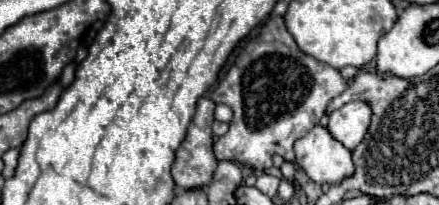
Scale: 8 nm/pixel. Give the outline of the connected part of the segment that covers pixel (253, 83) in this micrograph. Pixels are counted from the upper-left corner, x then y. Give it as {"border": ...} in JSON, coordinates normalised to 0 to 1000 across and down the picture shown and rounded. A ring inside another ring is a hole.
{"border":[[[642,78],[606,98],[592,166],[556,224],[478,468],[492,507],[515,507],[533,546],[524,634],[487,693],[492,771],[547,790],[588,839],[620,820],[624,751],[670,780],[670,693],[724,605],[743,507],[774,468],[788,420],[793,400],[765,332],[724,302],[674,224]]]}

